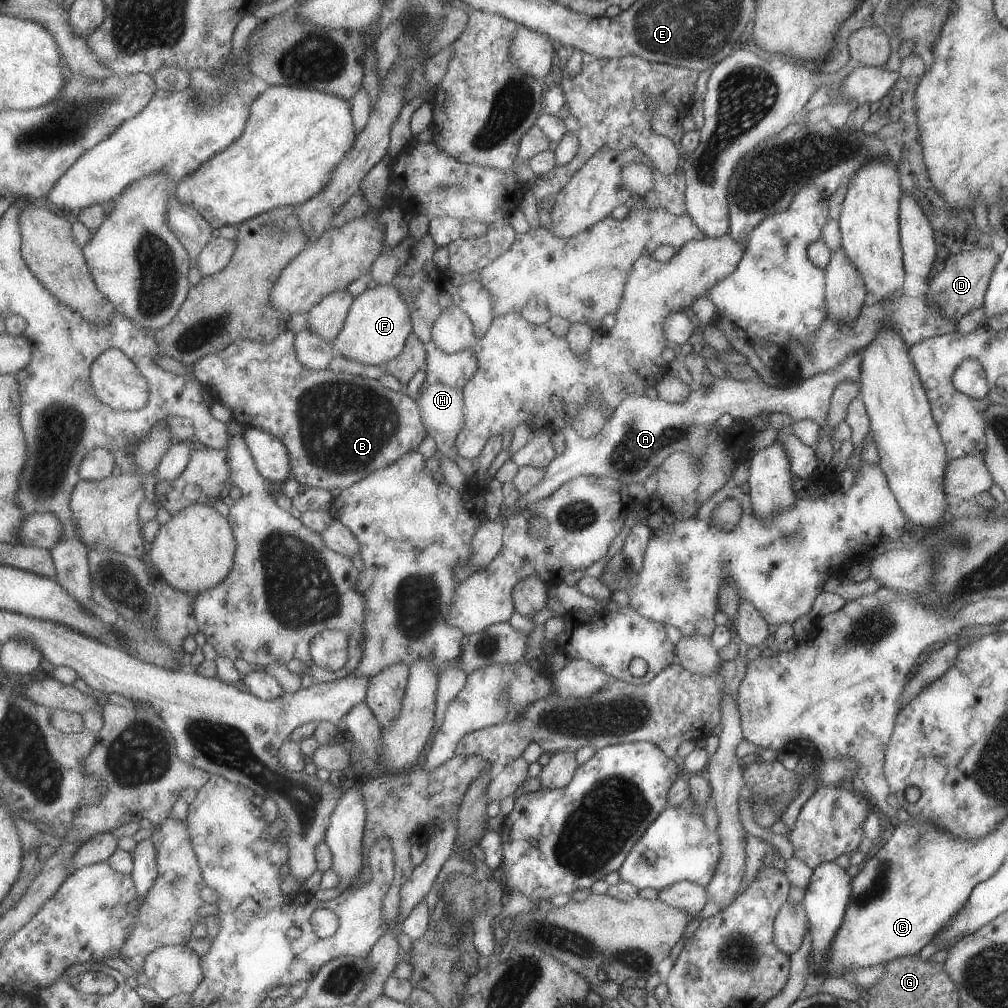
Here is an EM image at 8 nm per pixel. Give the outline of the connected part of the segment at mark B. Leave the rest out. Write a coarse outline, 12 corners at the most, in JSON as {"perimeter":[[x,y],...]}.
{"perimeter":[[295,332],[193,366],[291,478],[349,489],[419,448],[417,400],[305,369]]}

